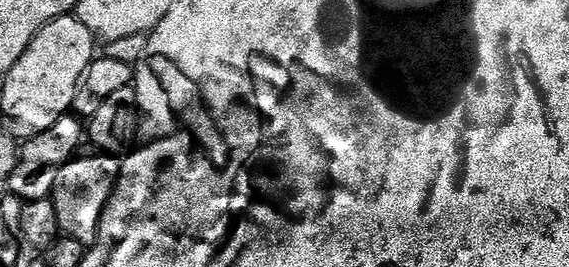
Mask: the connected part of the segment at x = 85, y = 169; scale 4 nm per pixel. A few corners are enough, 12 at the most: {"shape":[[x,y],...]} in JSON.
{"shape":[[82,153],[57,173],[51,195],[66,239],[97,241],[119,162]]}

